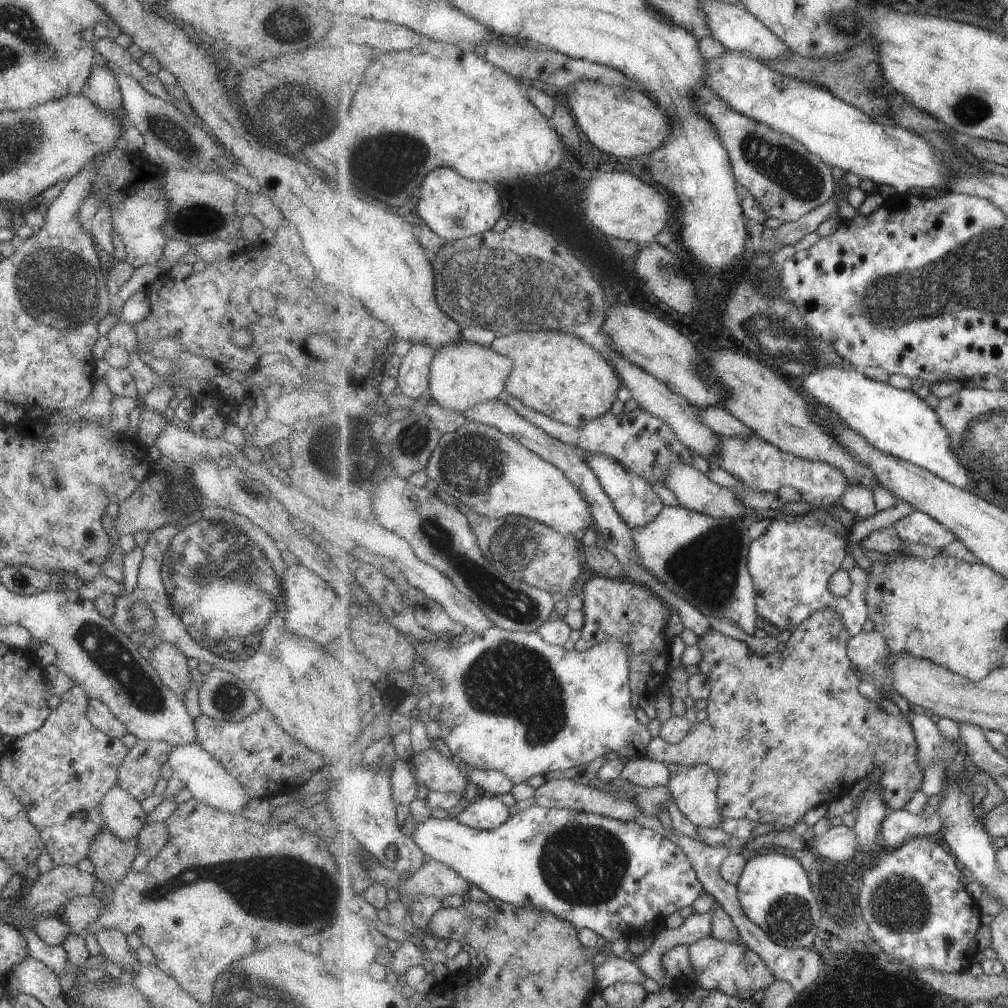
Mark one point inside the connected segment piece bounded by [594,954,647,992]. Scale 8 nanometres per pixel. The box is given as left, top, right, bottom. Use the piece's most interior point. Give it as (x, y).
(617, 968)

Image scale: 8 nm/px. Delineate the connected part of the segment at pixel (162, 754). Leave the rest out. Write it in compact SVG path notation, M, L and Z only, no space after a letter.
M138 741L122 759L116 773L116 786L141 801L152 795L159 771L167 761L171 746L164 741Z

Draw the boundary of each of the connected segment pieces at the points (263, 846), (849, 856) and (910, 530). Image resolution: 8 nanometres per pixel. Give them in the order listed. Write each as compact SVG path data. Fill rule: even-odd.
M194 797L186 802L179 803L177 809L165 818L164 824L168 831L168 840L166 846L155 857L149 859L147 866L136 872L132 868L126 872L123 879L116 883L113 890L113 900L106 905L102 905L103 910L96 922L93 922L87 929L92 934L100 929L116 929L123 935L133 933L141 939L141 945L148 947L155 957L155 967L159 968L164 974L171 976L179 987L189 994L195 1001L201 1004L209 1003L212 1000L214 983L217 976L226 970L227 966L239 959L241 956L251 954L251 950L267 947L275 942L286 944L297 944L303 936L307 937L333 925L335 916L342 906L350 907L360 904L361 901L361 883L355 872L349 864L343 867L340 863L335 863L330 856L327 846L313 834L303 832L301 828L286 822L272 822L269 824L259 824L245 820L241 815L227 813L216 810L211 806L201 803Z
M843 825L831 827L825 834L813 837L810 850L828 861L853 860L855 852L859 852L858 836L854 828Z
M916 510L907 511L905 517L896 523L895 528L907 543L923 543L942 550L959 539L952 529L945 527L936 518Z

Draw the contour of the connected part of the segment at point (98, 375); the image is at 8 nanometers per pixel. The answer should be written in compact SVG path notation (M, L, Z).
M104 359L95 361L93 366L93 379L104 379L112 395L138 400L135 382L126 368L112 368Z

